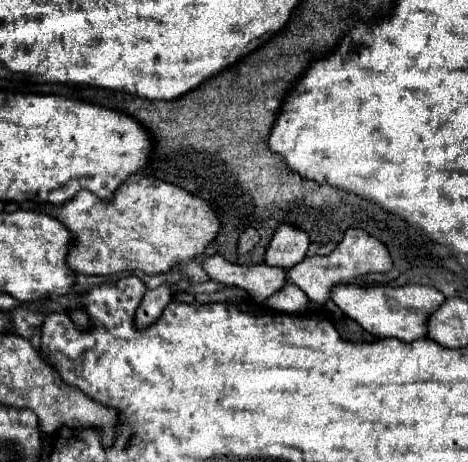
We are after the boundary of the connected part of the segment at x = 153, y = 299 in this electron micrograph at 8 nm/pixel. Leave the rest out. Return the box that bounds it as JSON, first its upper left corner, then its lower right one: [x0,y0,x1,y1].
[136,284,172,328]

